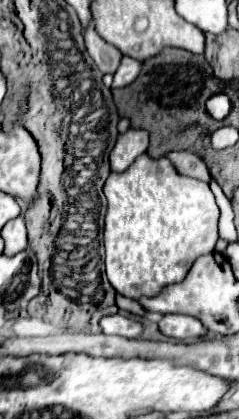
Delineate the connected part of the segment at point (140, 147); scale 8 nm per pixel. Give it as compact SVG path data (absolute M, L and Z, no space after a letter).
M128 129L120 133L114 149L110 151L110 167L112 171L124 171L138 155L148 149L148 131L146 129Z

